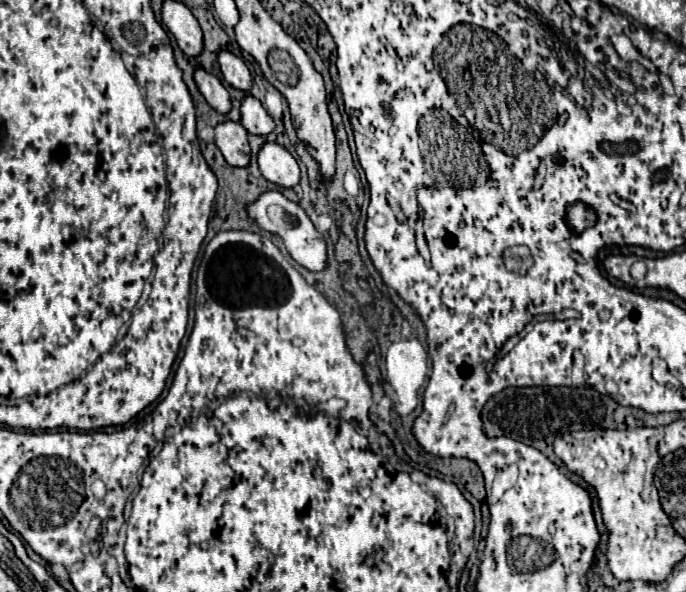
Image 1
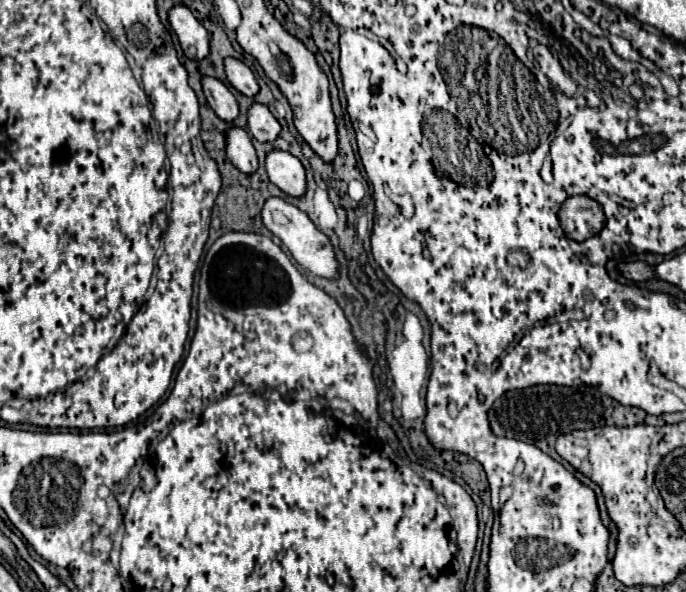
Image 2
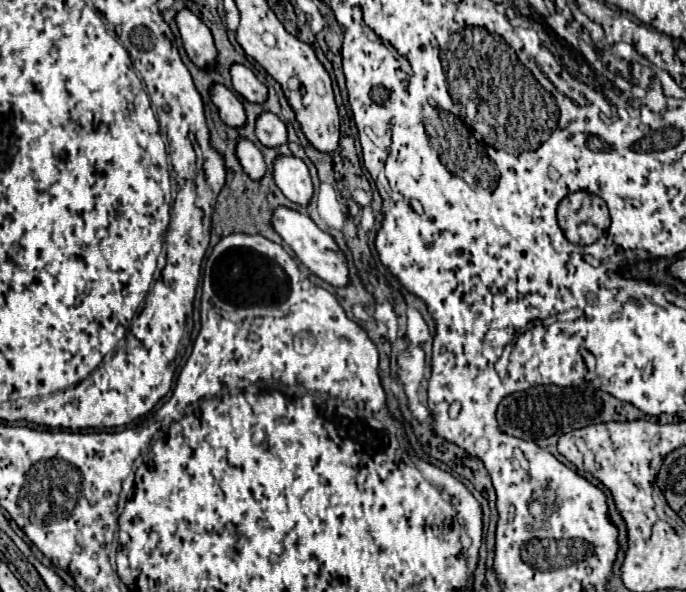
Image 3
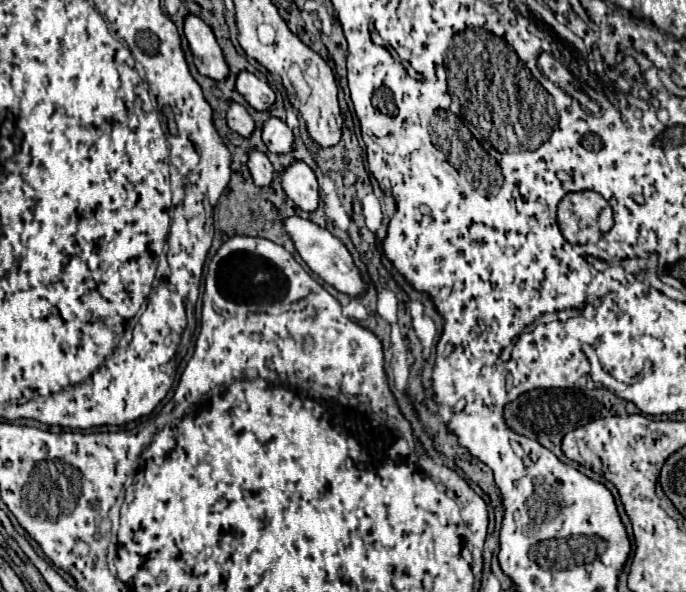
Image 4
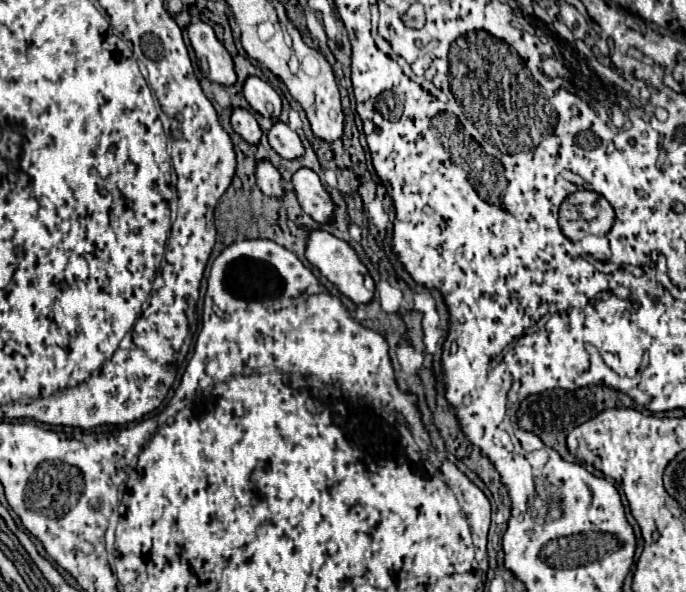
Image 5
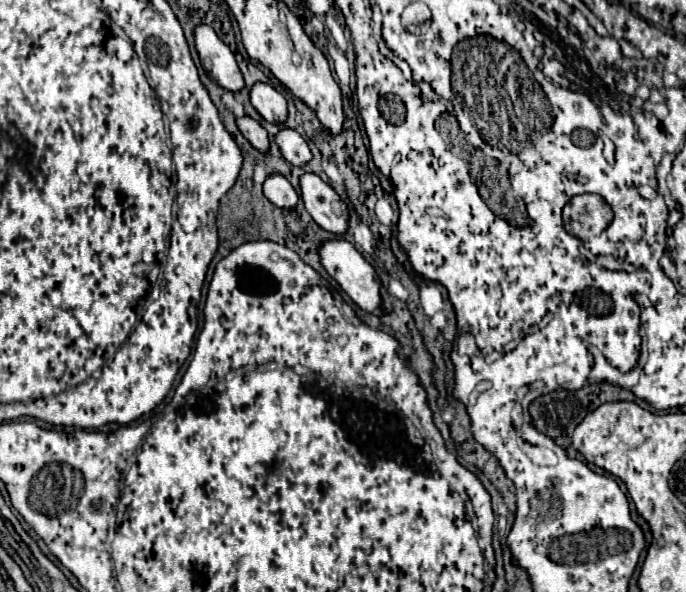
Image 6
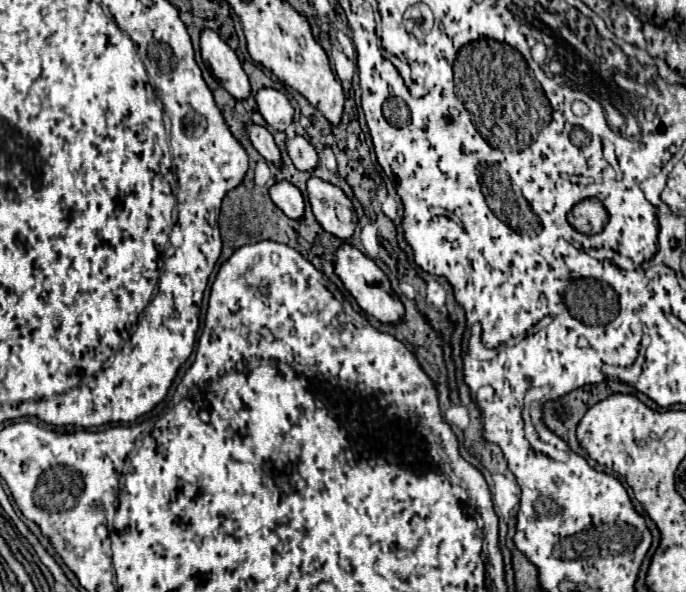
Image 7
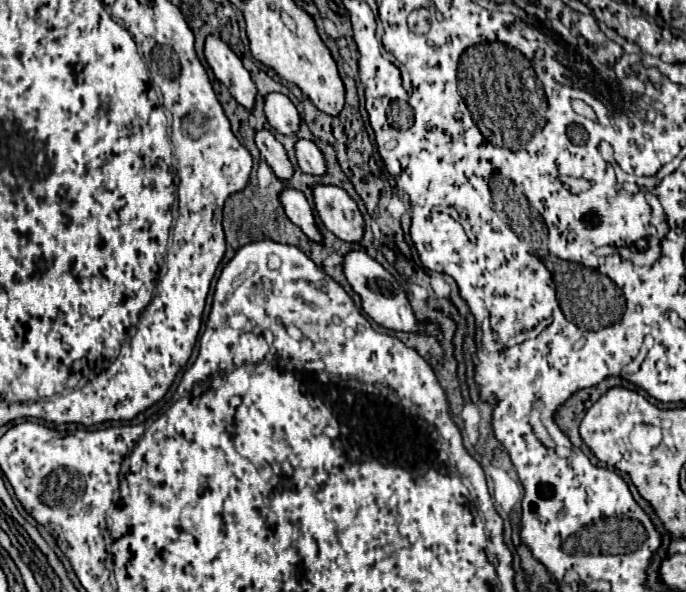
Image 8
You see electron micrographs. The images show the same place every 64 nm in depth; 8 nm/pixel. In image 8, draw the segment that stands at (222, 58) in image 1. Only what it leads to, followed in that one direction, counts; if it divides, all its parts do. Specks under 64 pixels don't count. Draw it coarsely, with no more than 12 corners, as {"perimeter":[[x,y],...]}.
{"perimeter":[[268,94],[268,122],[284,136],[298,134],[300,114],[288,96]]}

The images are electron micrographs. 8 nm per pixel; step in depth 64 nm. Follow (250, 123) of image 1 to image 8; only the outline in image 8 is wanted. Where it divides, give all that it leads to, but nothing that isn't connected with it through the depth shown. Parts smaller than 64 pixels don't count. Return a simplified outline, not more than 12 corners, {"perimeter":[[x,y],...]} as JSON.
{"perimeter":[[312,140],[296,142],[296,158],[302,172],[326,176],[322,150]]}

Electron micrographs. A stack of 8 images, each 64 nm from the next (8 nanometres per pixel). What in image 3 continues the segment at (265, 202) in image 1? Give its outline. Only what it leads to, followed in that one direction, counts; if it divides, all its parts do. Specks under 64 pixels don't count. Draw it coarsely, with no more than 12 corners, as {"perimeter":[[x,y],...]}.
{"perimeter":[[278,208],[274,230],[324,282],[350,284],[348,260],[310,216]]}

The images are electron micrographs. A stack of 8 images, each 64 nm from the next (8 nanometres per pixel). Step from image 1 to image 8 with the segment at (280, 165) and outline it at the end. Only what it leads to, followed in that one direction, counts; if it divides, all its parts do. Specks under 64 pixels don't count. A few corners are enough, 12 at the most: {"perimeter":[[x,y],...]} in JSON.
{"perimeter":[[316,186],[314,204],[326,228],[350,244],[364,218],[346,190]]}

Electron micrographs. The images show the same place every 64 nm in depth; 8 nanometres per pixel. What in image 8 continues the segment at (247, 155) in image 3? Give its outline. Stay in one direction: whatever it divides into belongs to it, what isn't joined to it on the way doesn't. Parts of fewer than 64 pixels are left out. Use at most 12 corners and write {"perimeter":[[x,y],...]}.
{"perimeter":[[298,190],[280,194],[286,216],[322,244],[314,210]]}

